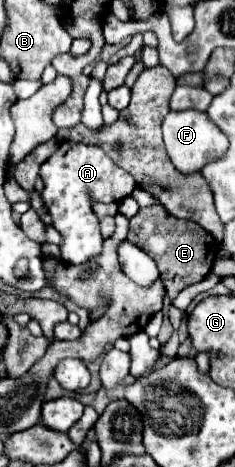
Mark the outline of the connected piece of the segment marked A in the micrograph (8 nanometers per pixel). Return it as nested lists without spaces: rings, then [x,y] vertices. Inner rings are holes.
[[[70,140],[62,142],[62,146],[40,166],[40,178],[44,182],[42,200],[52,216],[52,226],[62,236],[62,258],[70,264],[80,264],[92,256],[98,256],[104,238],[100,234],[92,202],[120,202],[136,188],[134,178],[116,166],[102,148],[92,144],[76,144]]]

